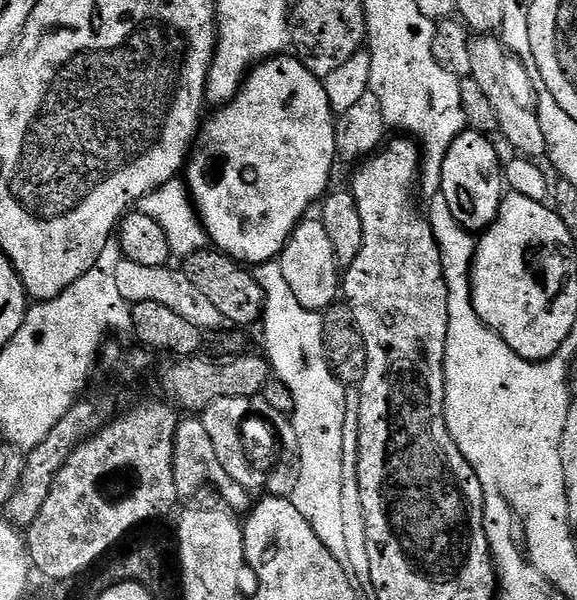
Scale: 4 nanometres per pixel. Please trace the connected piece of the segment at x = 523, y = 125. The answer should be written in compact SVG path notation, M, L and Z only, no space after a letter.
M479 36L469 50L470 77L474 78L481 86L481 90L488 96L488 100L496 114L498 133L514 148L514 153L527 160L539 160L546 155L546 142L543 132L539 128L539 120L536 111L529 105L525 106L515 97L511 96L504 88L501 80L507 74L510 55L506 47L495 36Z

